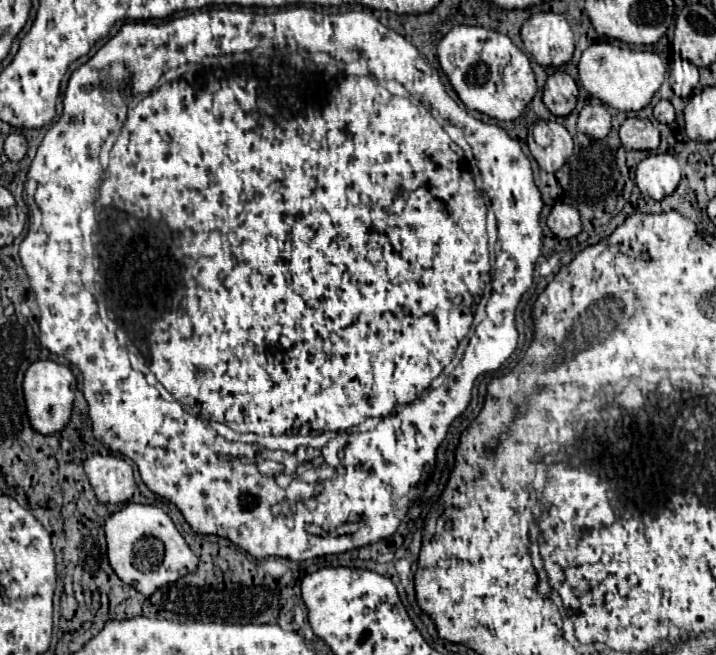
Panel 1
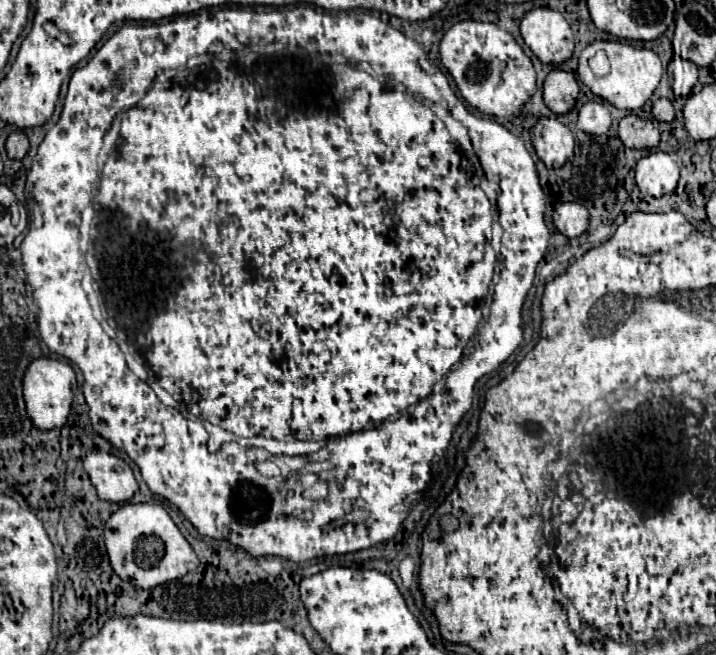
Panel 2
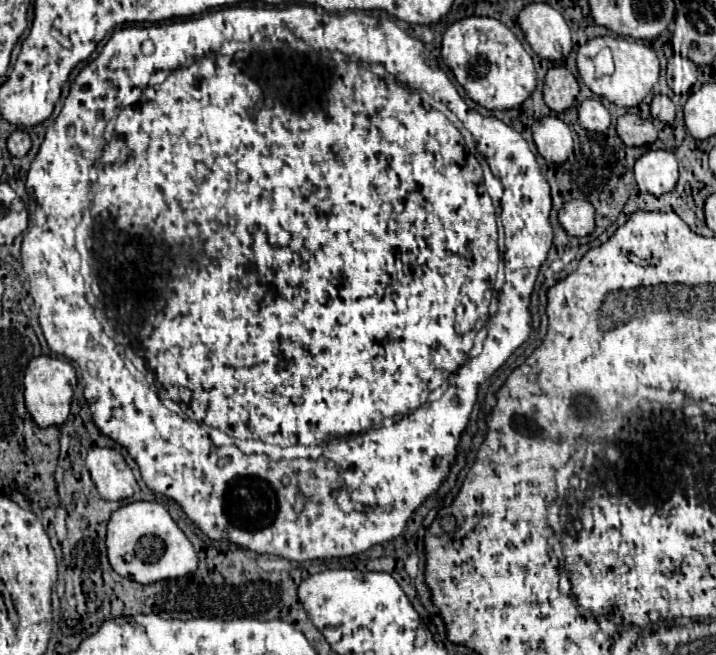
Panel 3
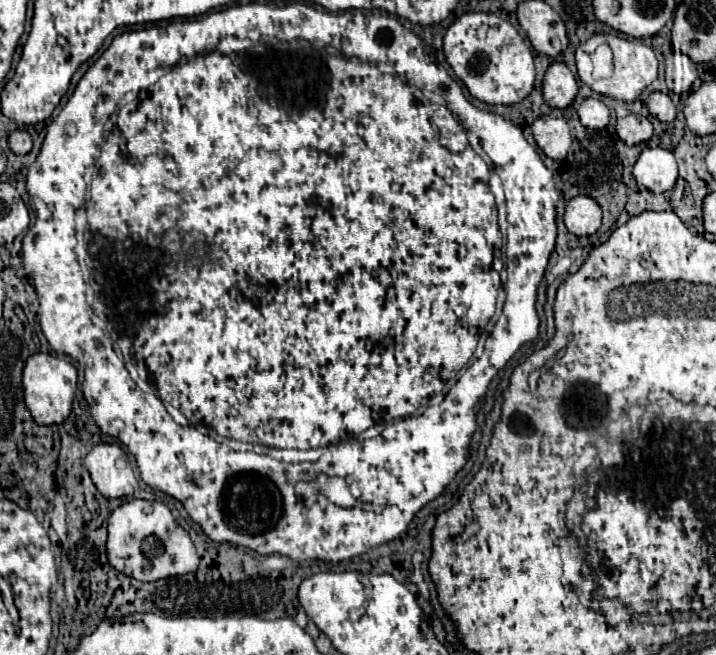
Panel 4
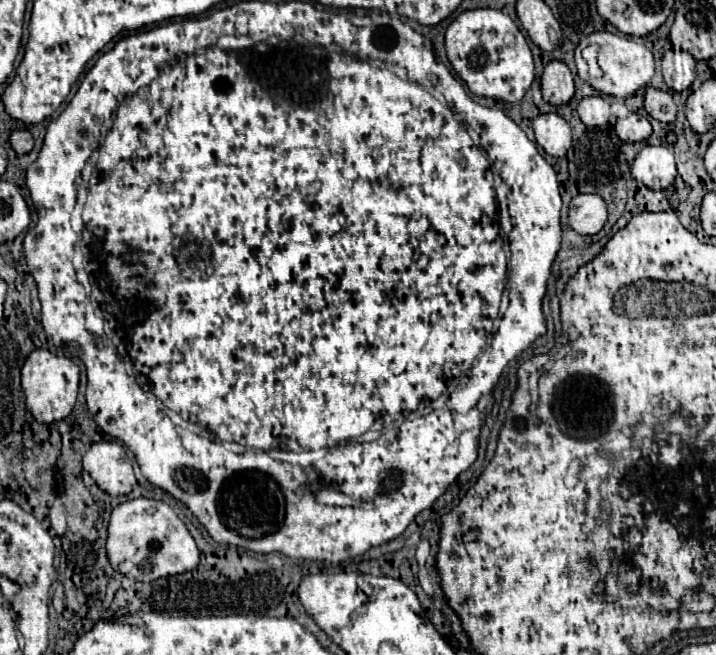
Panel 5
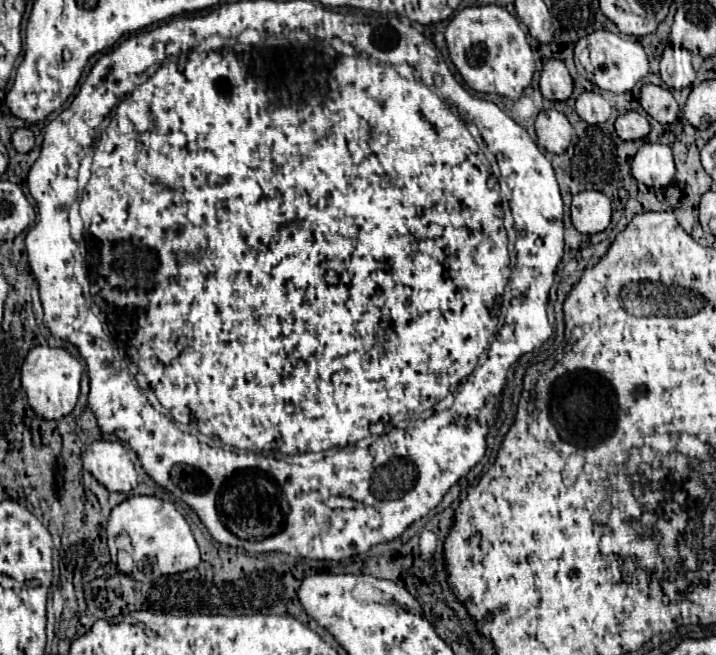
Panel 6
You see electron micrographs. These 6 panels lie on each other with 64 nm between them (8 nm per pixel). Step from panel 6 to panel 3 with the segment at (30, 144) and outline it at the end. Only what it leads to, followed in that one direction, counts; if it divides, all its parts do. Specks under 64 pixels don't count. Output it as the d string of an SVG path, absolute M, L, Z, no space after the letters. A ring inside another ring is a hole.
M16 130L8 138L8 152L16 158L22 158L30 150L30 136L22 130Z

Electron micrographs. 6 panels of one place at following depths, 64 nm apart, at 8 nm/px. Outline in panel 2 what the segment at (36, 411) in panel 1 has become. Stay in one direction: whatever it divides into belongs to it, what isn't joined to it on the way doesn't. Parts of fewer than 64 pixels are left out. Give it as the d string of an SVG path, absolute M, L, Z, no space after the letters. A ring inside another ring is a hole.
M38 358L28 366L24 374L24 400L26 400L26 412L38 430L62 428L66 424L72 408L72 398L74 398L72 394L74 380L76 380L76 374L68 362Z

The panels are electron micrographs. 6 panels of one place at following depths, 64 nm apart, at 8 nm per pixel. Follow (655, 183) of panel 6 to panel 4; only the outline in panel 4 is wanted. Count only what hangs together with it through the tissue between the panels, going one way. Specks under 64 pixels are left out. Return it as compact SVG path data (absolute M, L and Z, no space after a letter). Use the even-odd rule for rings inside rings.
M644 148L634 164L634 178L646 190L660 194L671 190L678 178L678 168L672 150Z

